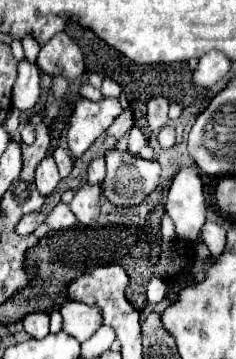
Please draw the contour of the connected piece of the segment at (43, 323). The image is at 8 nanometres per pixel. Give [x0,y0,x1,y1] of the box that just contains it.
[24,312,50,340]

